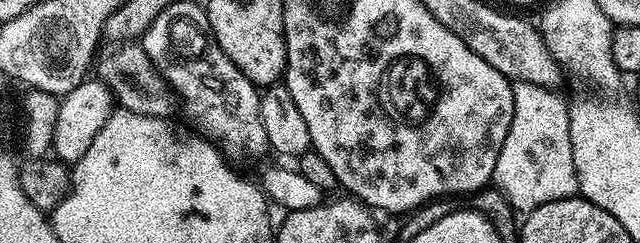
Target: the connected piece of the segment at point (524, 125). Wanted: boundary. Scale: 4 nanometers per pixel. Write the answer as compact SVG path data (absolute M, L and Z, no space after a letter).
M516 81L513 84L513 112L511 129L504 139L492 183L508 198L510 207L517 213L528 215L547 202L574 197L580 189L575 170L574 155L571 153L569 107L555 90L533 83Z

